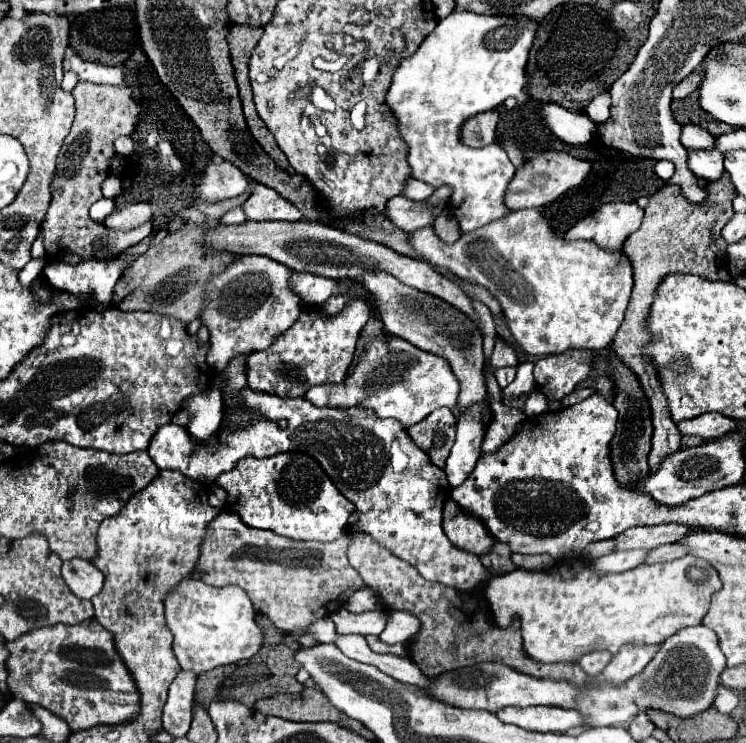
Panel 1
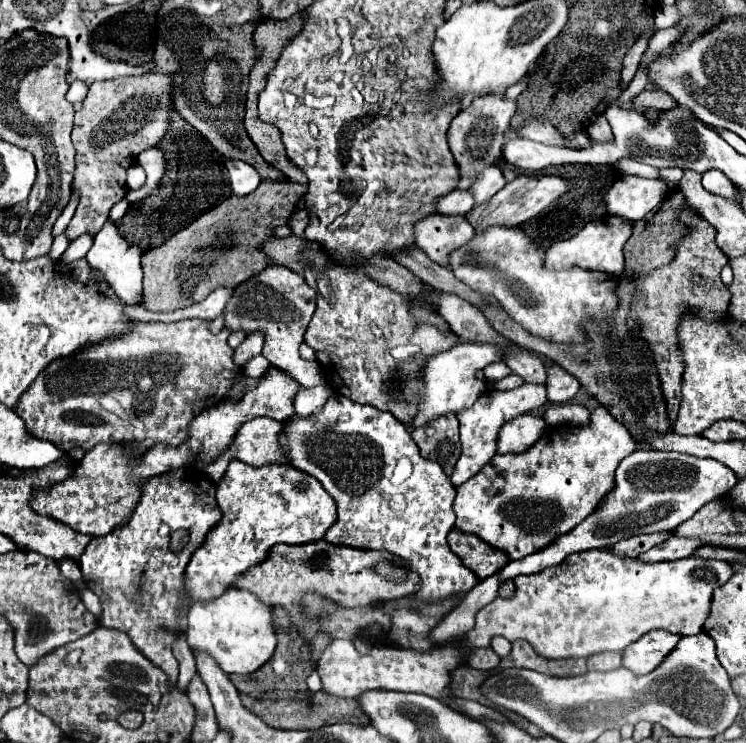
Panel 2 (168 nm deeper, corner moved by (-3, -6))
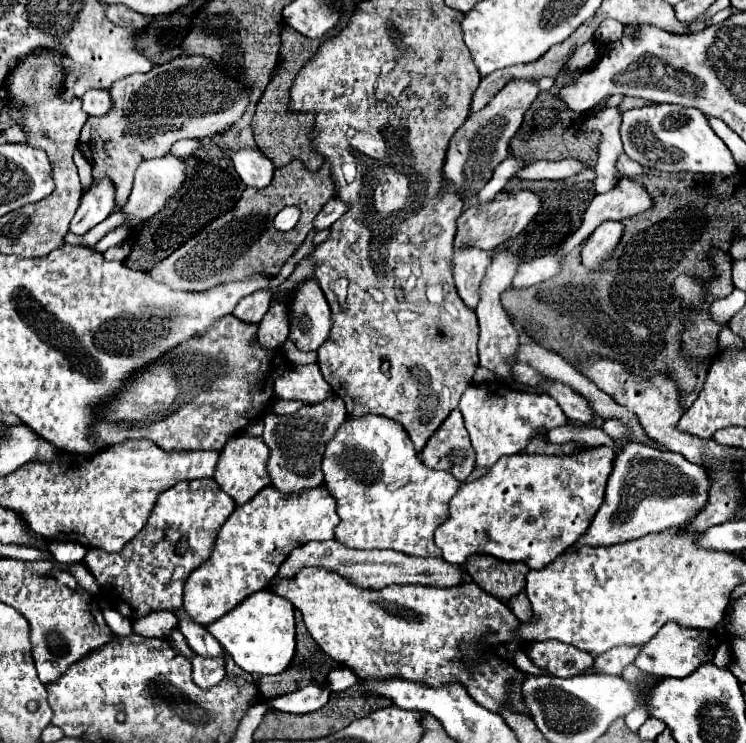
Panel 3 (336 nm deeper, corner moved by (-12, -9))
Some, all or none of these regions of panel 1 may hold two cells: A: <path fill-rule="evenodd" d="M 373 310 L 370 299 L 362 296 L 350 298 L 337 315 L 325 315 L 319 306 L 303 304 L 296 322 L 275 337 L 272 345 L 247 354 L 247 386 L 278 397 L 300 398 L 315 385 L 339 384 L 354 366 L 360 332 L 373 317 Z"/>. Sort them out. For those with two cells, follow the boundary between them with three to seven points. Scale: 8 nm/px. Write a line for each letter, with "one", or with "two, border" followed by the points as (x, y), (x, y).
A: one

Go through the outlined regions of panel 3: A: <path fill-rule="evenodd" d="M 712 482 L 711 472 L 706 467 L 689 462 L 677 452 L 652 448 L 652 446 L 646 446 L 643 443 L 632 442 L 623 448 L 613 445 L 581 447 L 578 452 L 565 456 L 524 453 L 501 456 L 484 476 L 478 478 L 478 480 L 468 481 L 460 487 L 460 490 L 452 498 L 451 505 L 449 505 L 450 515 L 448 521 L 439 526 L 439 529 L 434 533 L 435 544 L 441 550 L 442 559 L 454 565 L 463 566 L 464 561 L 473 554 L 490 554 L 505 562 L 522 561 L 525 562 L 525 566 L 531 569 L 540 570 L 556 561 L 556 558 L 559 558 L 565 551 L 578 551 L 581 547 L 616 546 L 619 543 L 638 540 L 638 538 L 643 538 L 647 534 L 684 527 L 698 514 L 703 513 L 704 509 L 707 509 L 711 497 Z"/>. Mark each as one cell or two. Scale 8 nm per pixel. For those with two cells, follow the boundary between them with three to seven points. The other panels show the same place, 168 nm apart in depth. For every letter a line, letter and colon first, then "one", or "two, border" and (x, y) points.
A: two, border (616, 446), (612, 471), (607, 477), (602, 503), (595, 512), (587, 530), (567, 550)

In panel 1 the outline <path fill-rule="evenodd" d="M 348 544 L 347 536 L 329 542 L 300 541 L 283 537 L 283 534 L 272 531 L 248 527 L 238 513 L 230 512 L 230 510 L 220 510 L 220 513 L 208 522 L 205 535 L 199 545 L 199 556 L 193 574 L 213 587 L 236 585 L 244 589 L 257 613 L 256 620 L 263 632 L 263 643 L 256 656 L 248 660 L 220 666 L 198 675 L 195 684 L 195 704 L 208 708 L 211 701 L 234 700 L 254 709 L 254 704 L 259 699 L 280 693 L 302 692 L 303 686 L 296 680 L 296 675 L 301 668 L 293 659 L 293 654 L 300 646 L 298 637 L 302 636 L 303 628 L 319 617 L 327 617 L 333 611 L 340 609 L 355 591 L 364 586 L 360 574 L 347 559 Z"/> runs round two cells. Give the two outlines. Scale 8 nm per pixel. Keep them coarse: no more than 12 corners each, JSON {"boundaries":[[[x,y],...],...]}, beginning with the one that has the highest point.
{"boundaries":[[[220,510],[193,574],[300,637],[364,582],[347,536],[290,539]],[[257,614],[256,656],[197,676],[195,704],[301,693],[298,637]]]}

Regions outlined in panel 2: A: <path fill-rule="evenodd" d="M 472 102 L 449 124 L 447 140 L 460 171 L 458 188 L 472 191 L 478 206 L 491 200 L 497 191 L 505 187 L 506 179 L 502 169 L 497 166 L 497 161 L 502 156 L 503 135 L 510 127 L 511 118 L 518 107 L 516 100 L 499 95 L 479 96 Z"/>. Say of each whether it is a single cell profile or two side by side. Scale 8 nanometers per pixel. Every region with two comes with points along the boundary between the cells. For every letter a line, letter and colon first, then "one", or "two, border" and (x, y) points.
A: two, border (496, 164), (487, 166), (471, 182), (470, 189)

